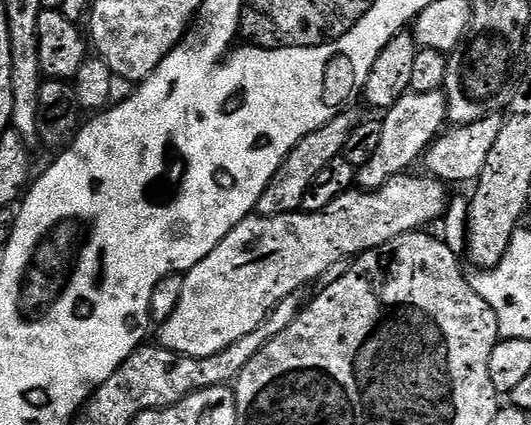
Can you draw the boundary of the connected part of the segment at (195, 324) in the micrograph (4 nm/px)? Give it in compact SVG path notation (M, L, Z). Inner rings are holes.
M412 175L390 178L381 188L345 191L320 212L301 210L277 216L253 214L234 226L234 230L230 230L230 234L226 234L226 238L222 238L222 242L218 242L218 246L214 246L214 250L202 258L202 262L183 273L182 298L178 298L174 312L159 325L159 347L199 360L210 358L210 354L218 354L226 350L226 346L234 346L234 342L258 330L258 326L274 310L274 306L282 302L282 298L297 295L301 291L299 288L311 285L319 276L326 274L334 262L351 261L359 257L361 252L369 252L407 232L427 229L427 224L435 220L437 223L448 211L449 189L443 180L437 180L435 176Z

